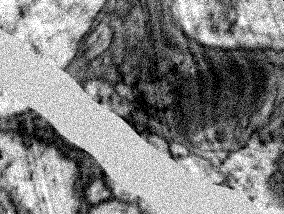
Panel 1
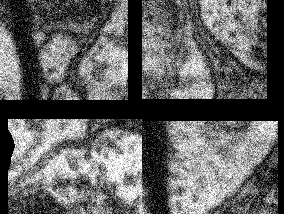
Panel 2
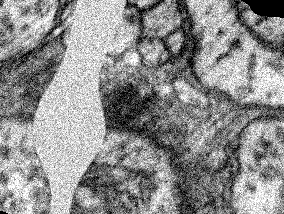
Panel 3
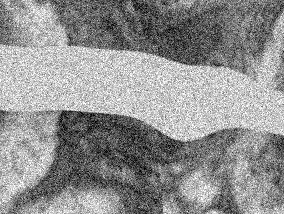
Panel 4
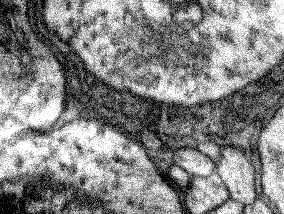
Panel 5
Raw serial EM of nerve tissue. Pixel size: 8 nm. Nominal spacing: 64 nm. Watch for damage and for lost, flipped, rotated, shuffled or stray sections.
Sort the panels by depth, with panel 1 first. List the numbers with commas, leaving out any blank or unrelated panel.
1, 4, 3, 5, 2

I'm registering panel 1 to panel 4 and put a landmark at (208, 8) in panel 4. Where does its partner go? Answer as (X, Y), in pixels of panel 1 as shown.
(254, 66)

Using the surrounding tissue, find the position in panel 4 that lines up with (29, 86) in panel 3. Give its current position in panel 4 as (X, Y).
(218, 41)

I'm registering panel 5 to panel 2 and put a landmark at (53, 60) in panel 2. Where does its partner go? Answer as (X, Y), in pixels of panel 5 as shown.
(241, 179)

